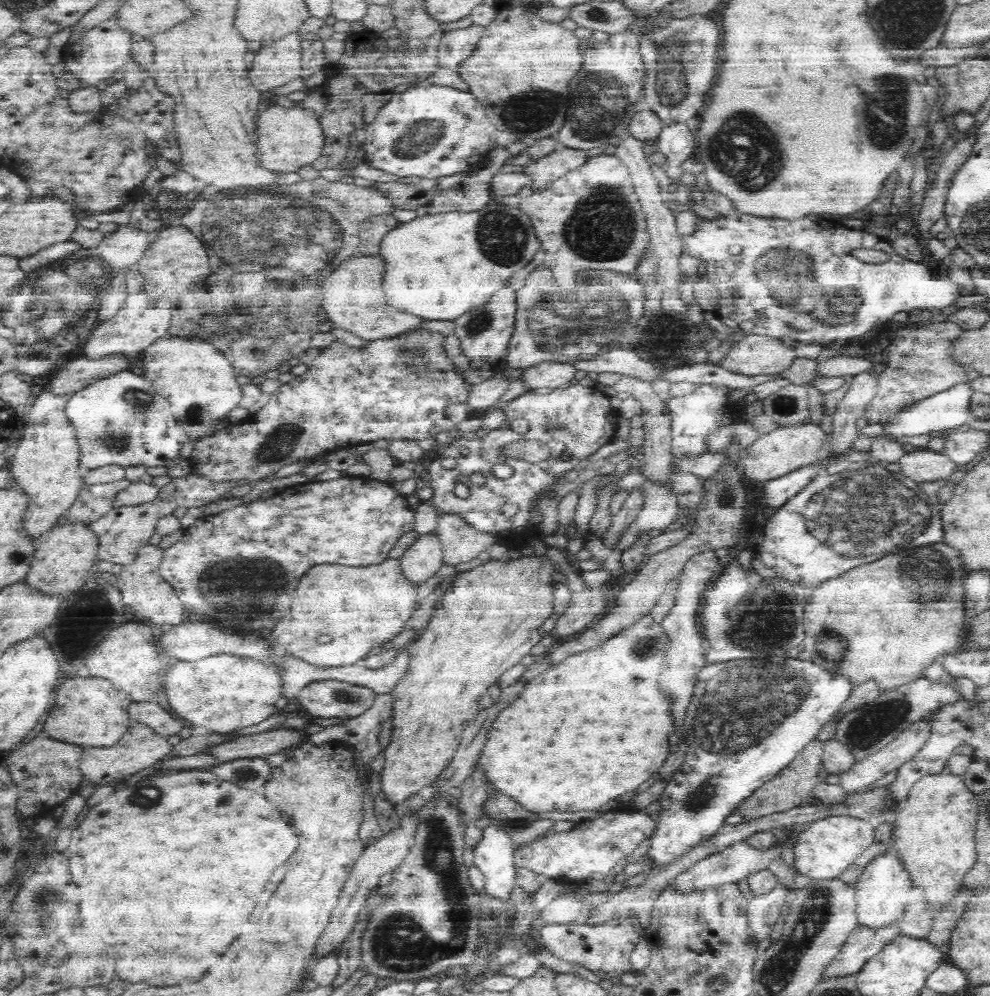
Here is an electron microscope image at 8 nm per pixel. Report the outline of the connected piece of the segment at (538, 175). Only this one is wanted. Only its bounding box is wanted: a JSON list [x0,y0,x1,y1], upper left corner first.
[518,147,587,189]

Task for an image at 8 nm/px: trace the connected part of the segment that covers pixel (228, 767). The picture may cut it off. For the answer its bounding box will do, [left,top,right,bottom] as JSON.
[208,757,272,788]

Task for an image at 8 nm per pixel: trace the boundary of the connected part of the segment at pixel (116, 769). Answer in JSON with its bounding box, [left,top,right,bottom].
[80,721,171,782]

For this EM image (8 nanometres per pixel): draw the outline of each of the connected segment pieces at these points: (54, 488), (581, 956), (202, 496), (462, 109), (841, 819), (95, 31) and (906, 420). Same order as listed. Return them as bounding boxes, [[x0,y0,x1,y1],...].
[[9,387,85,542],[537,917,640,980],[90,472,256,565],[360,84,520,180],[794,816,876,880],[66,19,132,88],[883,383,973,440]]

